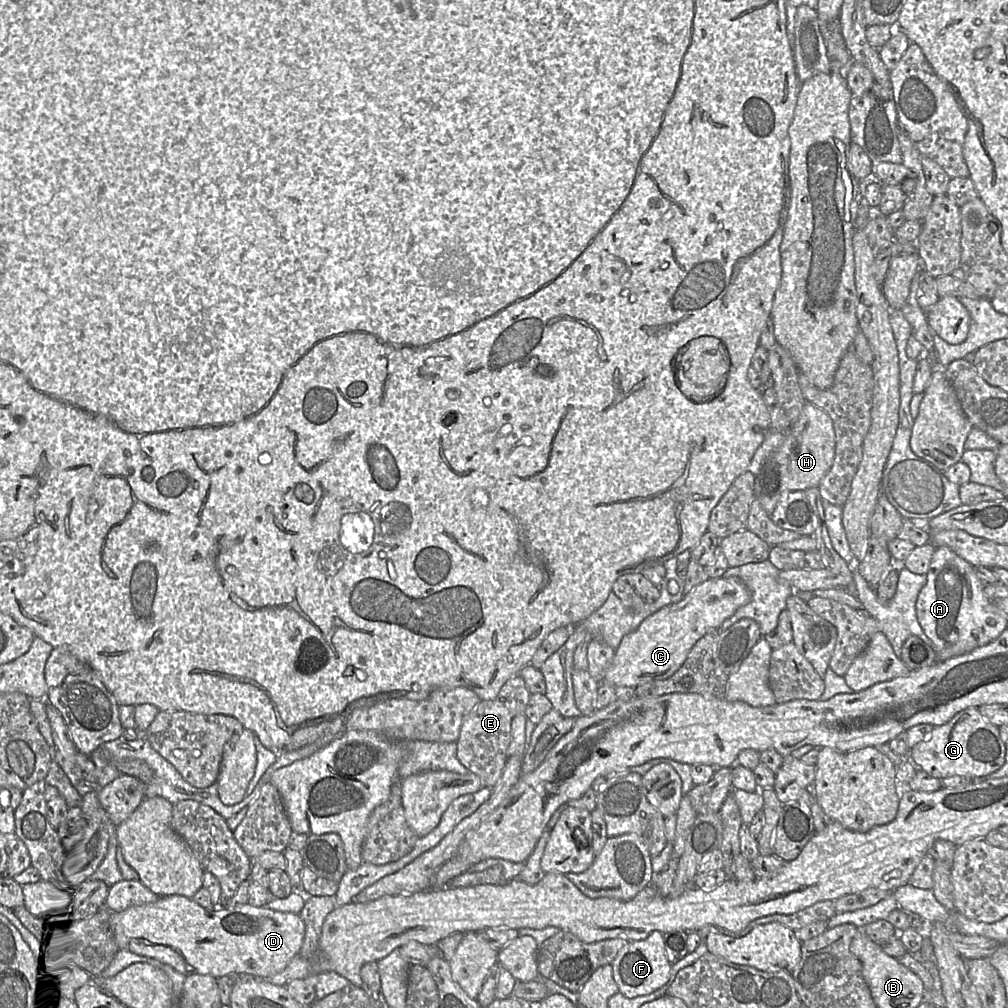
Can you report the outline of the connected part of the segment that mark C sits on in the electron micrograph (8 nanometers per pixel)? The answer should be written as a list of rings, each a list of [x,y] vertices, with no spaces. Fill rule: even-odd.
[[[737,577],[710,578],[686,594],[679,602],[667,605],[645,618],[637,629],[625,635],[615,650],[614,658],[604,674],[602,682],[615,687],[637,687],[649,681],[671,677],[685,662],[695,643],[708,631],[718,629],[740,607],[747,604],[751,594],[747,586]]]

